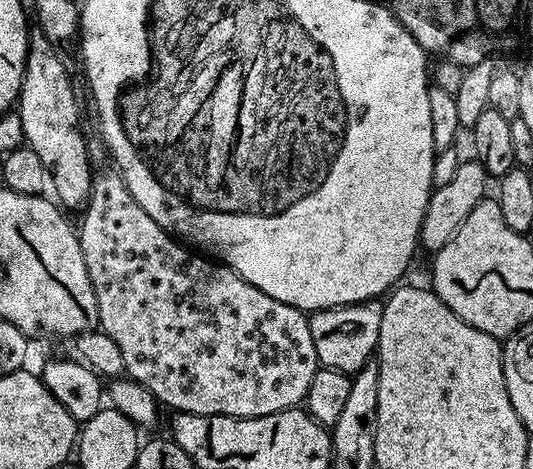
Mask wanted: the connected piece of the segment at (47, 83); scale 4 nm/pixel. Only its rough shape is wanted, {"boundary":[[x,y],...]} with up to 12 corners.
{"boundary":[[31,34],[18,112],[65,210],[92,190],[80,105],[57,46]]}

